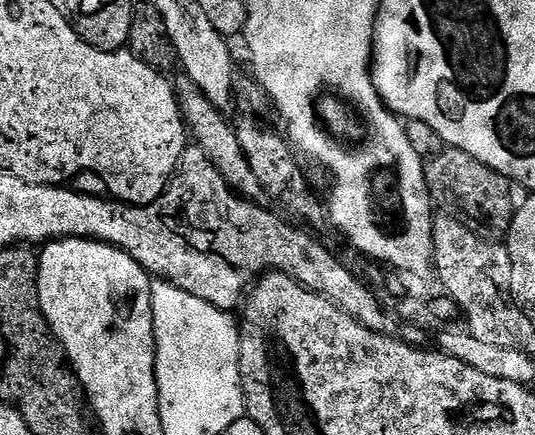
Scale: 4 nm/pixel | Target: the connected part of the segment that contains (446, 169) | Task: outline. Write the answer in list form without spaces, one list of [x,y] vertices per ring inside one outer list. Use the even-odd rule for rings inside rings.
[[[444,147],[443,151],[426,161],[421,176],[425,181],[425,188],[427,184],[432,198],[443,207],[440,209],[446,215],[459,220],[479,236],[506,237],[517,207],[517,200],[511,197],[513,184],[507,177],[485,166],[485,162],[477,162],[473,154],[465,154],[465,150],[449,147]]]

